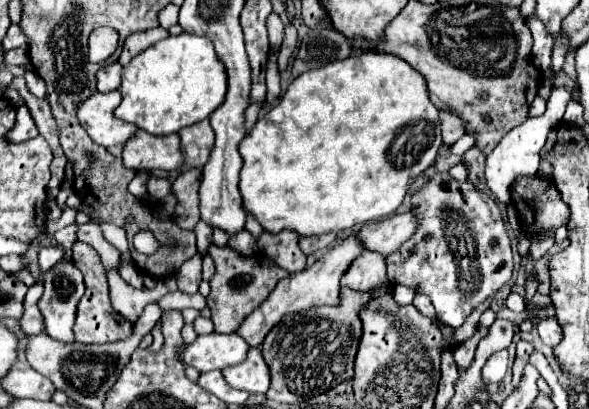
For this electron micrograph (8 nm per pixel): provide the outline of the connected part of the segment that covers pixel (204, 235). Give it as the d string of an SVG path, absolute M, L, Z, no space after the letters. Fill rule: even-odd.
M199 222L195 228L193 228L193 232L197 234L197 250L201 252L201 256L203 254L207 254L207 246L211 244L211 228L207 228L203 222Z

